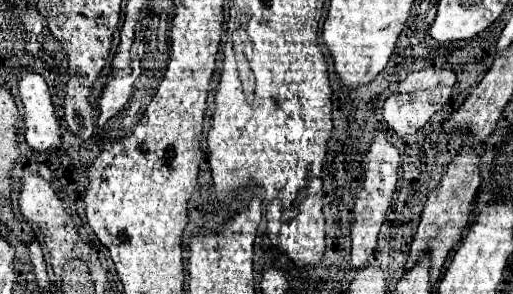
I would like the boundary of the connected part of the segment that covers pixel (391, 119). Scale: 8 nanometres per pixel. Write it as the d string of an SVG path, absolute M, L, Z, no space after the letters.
M437 86L421 94L393 94L385 100L383 120L399 136L415 134L449 100L451 88Z

